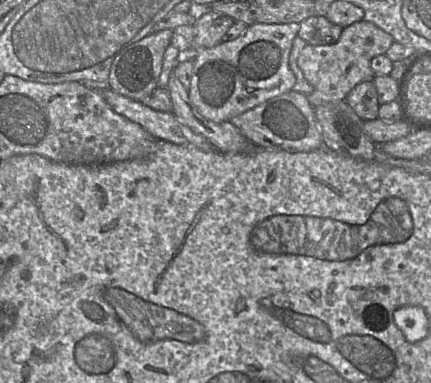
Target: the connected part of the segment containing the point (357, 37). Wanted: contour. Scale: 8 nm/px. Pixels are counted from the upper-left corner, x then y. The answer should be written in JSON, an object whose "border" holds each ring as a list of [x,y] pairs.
{"border":[[[363,19],[345,27],[334,44],[324,46],[307,44],[298,56],[297,64],[305,79],[314,87],[314,91],[307,96],[312,107],[344,101],[358,84],[373,81],[375,74],[371,69],[371,60],[378,55],[386,54],[394,42],[390,34]]]}

